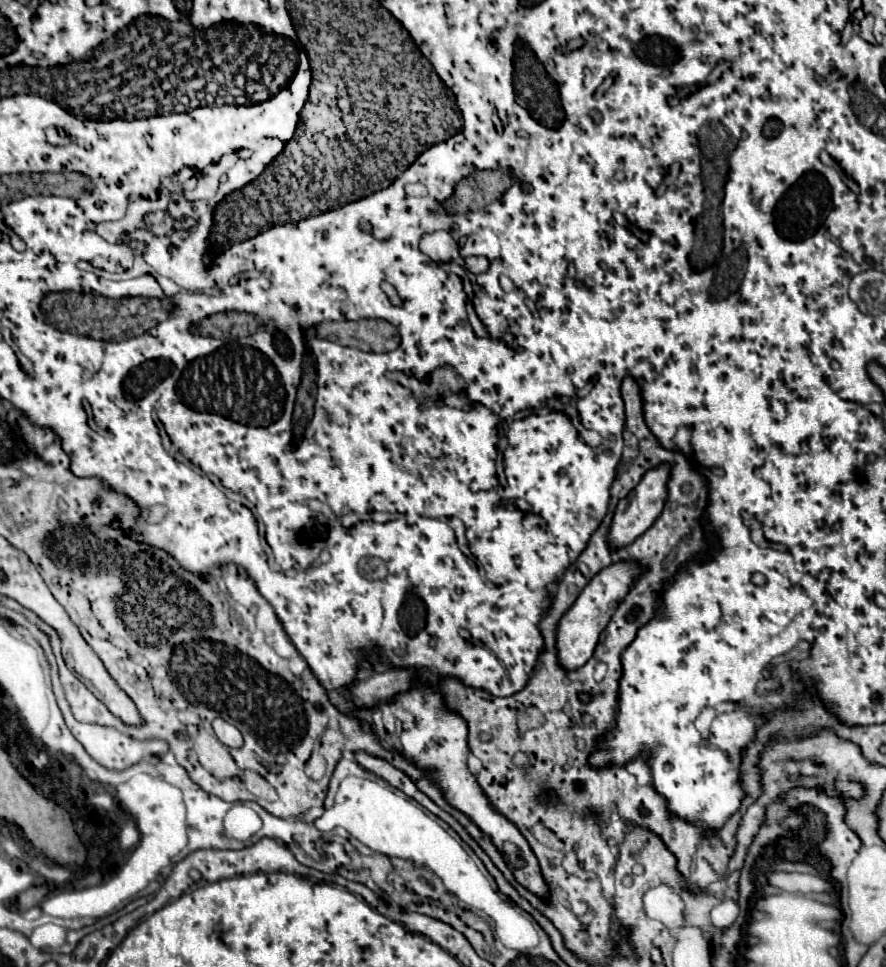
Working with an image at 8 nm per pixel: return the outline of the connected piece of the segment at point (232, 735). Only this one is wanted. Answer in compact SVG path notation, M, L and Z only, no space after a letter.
M216 718L214 722L212 722L212 728L214 728L214 732L216 732L216 736L218 736L218 740L222 742L222 744L226 744L226 746L230 746L230 748L240 748L242 746L242 734L240 734L240 730L236 728L236 726L232 726L230 722L226 722L224 718Z

